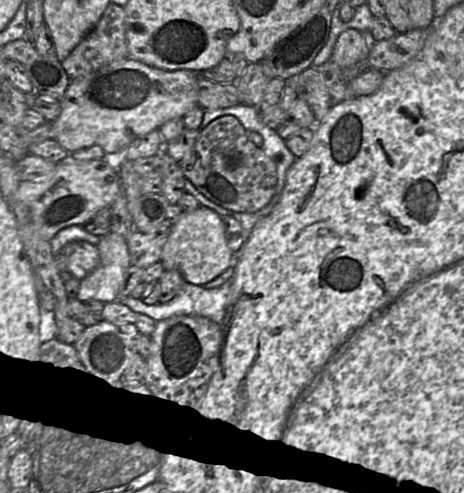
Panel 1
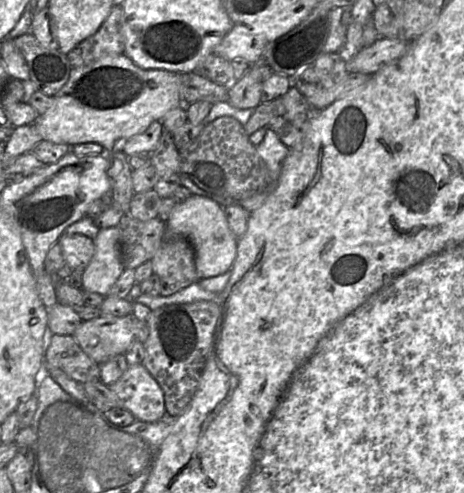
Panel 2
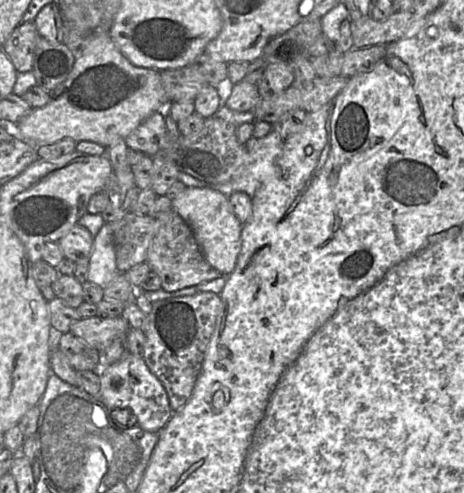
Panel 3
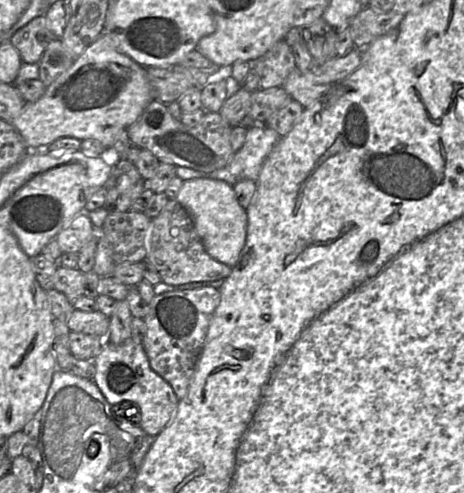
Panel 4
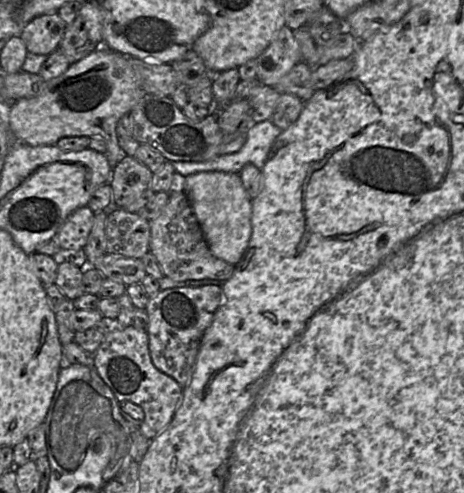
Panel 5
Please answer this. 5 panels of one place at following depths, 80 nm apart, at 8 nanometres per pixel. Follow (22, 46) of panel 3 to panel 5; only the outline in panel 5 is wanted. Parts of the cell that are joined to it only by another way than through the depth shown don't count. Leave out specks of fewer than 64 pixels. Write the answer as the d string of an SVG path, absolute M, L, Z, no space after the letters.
M57 12L47 13L29 21L20 38L28 53L48 56L58 49L67 27Z

